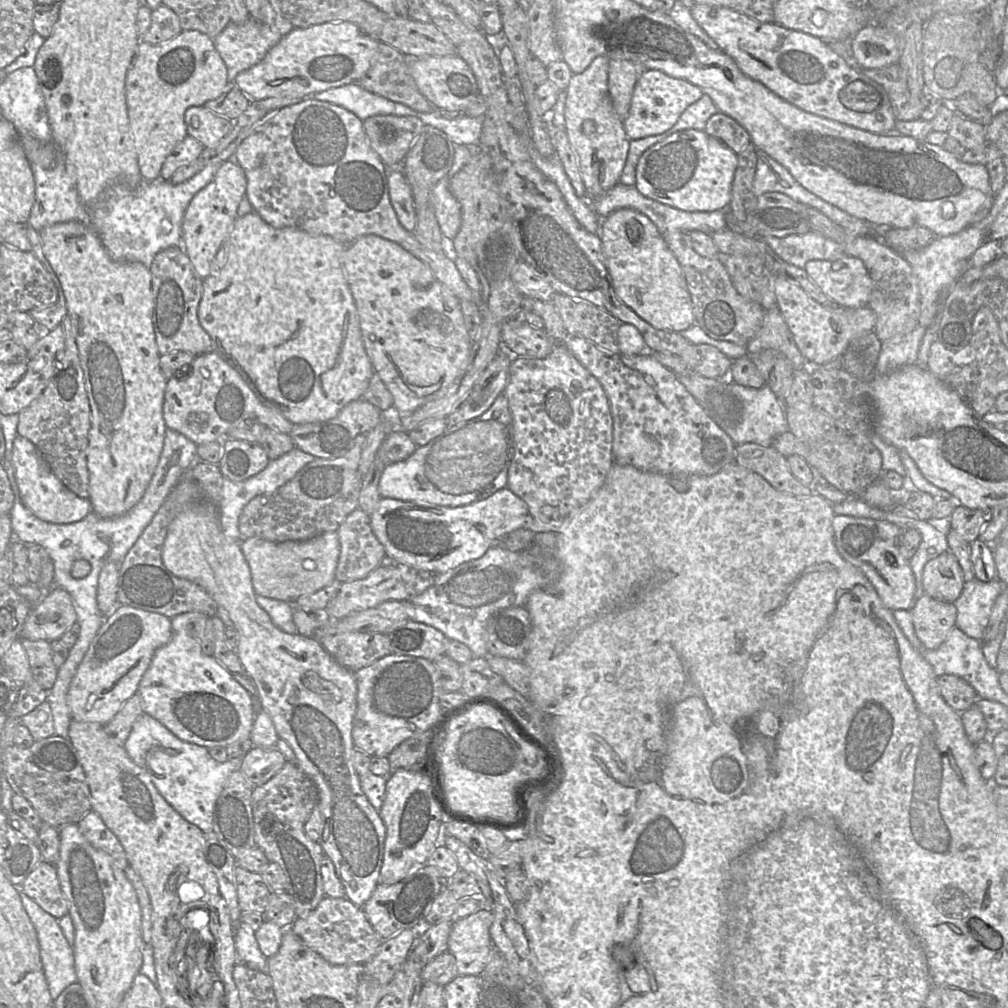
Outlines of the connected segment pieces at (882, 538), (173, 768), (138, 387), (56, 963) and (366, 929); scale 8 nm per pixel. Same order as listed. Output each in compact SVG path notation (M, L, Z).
M835 515L834 543L841 557L861 570L874 586L883 604L894 610L910 610L919 596L910 558L900 553L899 536L905 529L886 520Z
M146 713L133 724L124 749L129 758L149 775L157 791L178 814L202 832L212 832L216 801L228 776L240 771L242 757L219 763L211 758L207 748L180 740Z
M85 222L57 223L41 232L42 251L61 289L67 315L74 331L90 405L90 429L86 458L92 512L104 518L128 512L143 496L155 472L163 449L167 426L163 418L166 378L159 365L154 328L154 299L149 267L138 262L113 261L97 234Z
M25 894L22 904L33 923L48 989L53 1000L70 984L77 982L74 951L65 938L58 919L44 911Z
M325 897L306 917L296 917L289 928L311 950L332 965L365 964L377 952L381 939L367 920L362 907L346 898Z

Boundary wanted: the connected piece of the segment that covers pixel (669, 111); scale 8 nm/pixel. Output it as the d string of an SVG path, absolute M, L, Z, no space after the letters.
M646 70L637 81L630 100L629 112L624 120L626 134L635 140L666 132L703 94L700 87L689 81L669 76L660 70Z

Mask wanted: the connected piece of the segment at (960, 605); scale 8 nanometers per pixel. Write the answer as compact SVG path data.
M973 578L971 581L966 582L961 595L954 602L957 611L955 626L967 636L981 640L989 622L993 605L1003 591L1003 584L998 579L983 582Z

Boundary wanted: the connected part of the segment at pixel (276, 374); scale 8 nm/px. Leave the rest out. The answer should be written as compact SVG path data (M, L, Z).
M251 211L235 219L226 245L228 250L224 265L202 281L203 293L198 307L199 323L213 340L214 352L229 362L264 401L278 407L293 424L329 420L334 418L348 403L362 398L375 372L364 347L357 307L343 272L346 244L328 236L315 236L295 228L274 228L259 214Z

